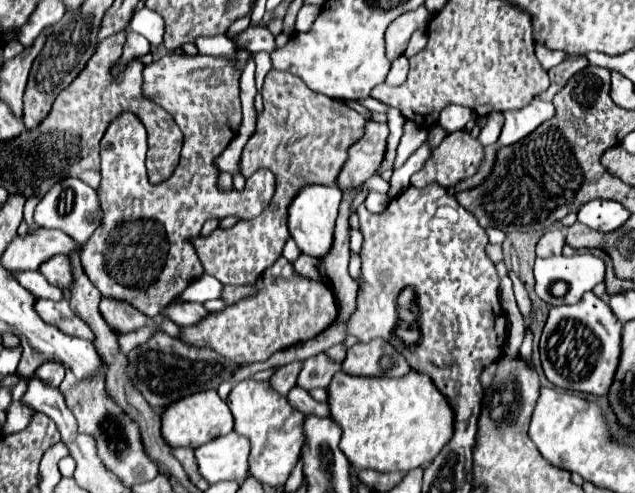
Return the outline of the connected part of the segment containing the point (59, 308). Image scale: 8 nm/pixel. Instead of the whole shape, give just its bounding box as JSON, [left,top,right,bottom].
[34,299,92,341]

